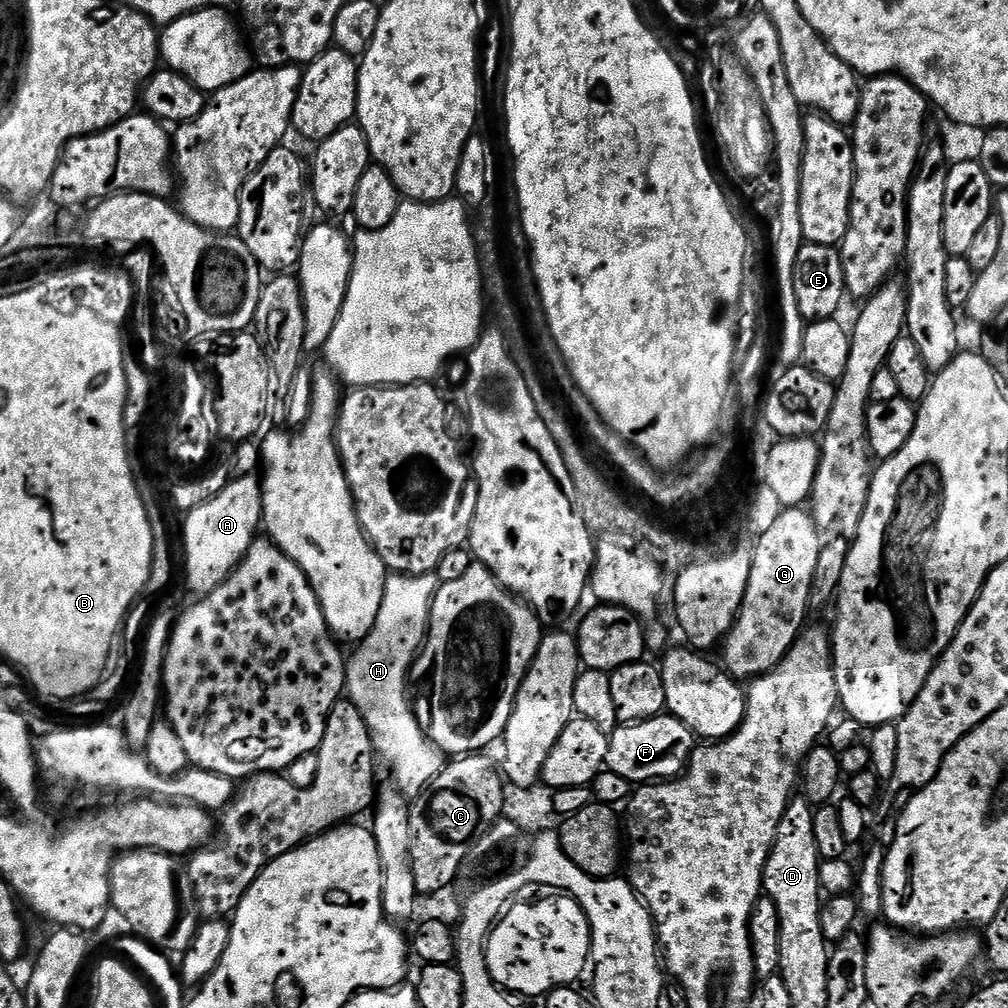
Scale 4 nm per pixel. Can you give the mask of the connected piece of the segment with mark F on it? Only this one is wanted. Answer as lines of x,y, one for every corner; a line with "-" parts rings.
661,714
637,724
620,724
608,737
607,767
631,782
659,782
673,779
687,769
697,737
678,717

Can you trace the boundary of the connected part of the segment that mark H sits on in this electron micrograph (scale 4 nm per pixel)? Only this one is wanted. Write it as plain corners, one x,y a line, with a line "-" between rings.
392,574
384,581
384,597
382,598
382,606
378,610
378,618
374,622
374,626
370,630
370,634
355,645
356,653
353,656
349,655
346,660
346,696
347,699
352,701
357,710
362,714
362,718
366,722
366,726
372,732
372,746
381,761
384,760
392,767
392,776
394,779
395,787
399,788
405,796
415,798
420,791
423,793
425,789
431,785
432,781
436,779
436,775
444,768
446,763
445,753
440,751
440,747
434,741
429,740
427,732
424,727
418,722
416,717
416,709
413,701
410,699
410,684
408,688
408,676
410,680
410,673
413,671
417,655
421,648
424,647
424,637
428,635
428,619
432,613
432,600
436,597
436,591
440,588
442,581
439,576
429,574
427,576
405,576
403,574

